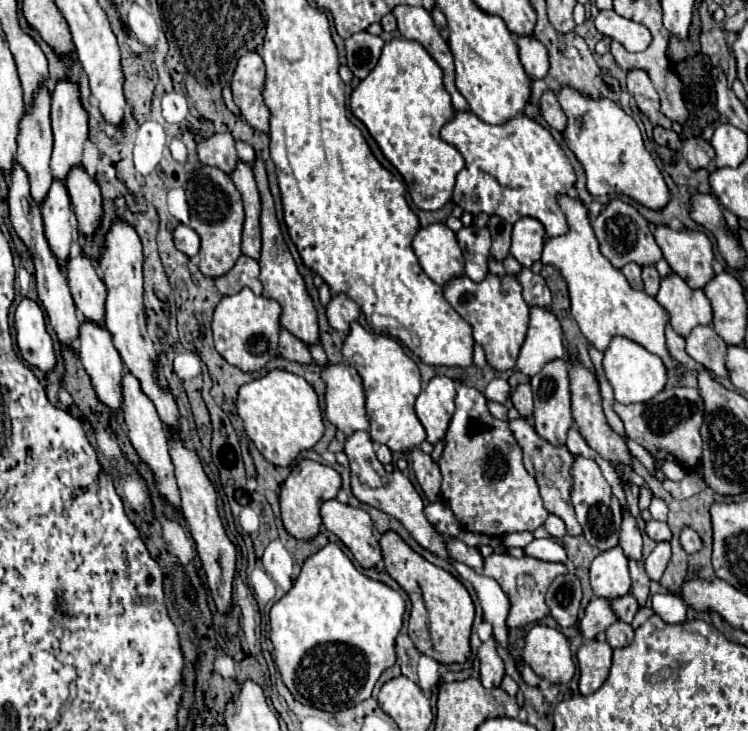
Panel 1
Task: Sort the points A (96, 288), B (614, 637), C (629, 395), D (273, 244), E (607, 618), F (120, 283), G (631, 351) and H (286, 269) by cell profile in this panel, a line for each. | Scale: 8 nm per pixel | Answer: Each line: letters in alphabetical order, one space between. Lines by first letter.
A
B
C G
D H
E
F

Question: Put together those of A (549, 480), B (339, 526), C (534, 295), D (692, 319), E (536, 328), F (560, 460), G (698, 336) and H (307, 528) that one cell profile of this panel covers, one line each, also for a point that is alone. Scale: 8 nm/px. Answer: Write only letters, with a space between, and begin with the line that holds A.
A F
B
C
D
E
G
H

